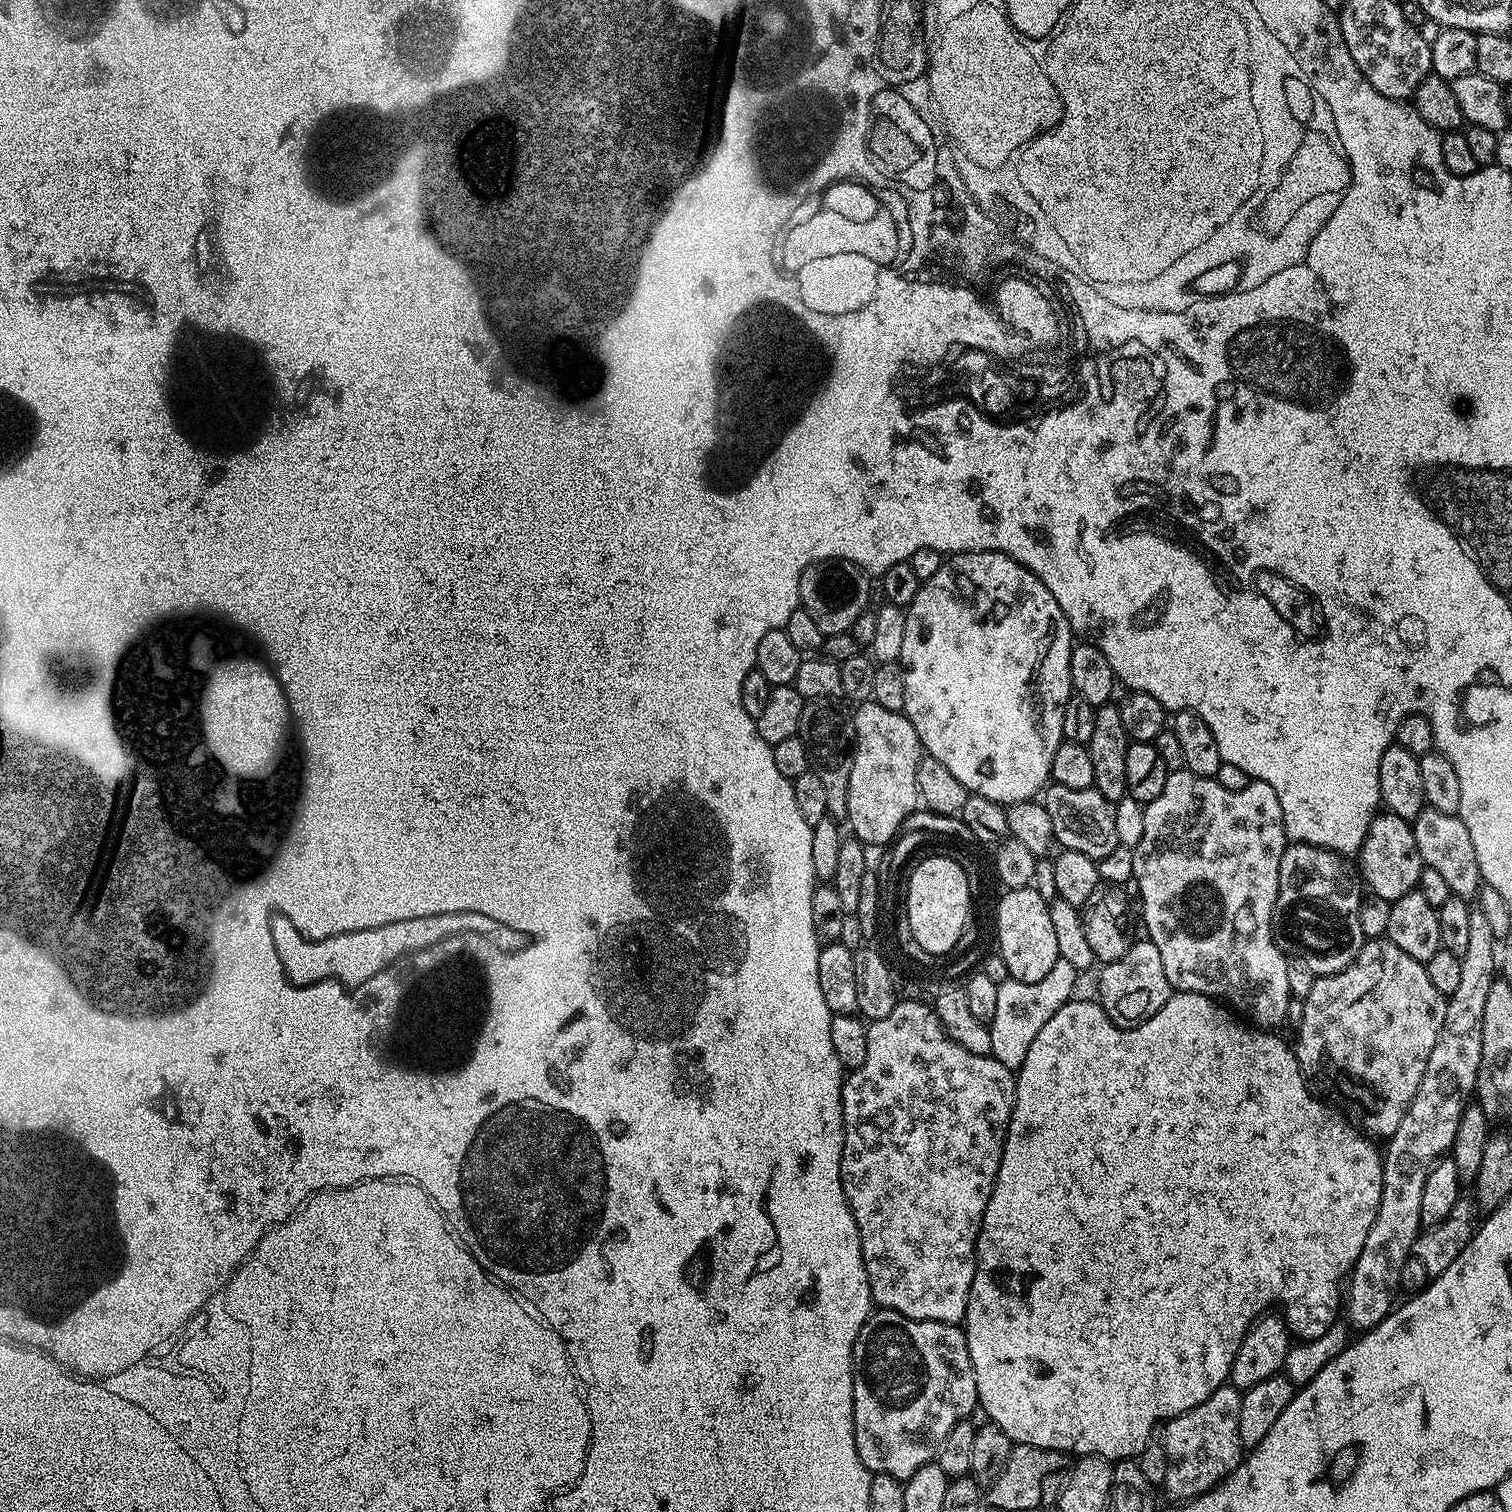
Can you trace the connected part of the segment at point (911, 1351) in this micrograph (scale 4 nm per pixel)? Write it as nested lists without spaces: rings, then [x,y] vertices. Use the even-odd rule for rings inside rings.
[[[880,1308],[873,1311],[865,1319],[864,1324],[858,1329],[854,1350],[852,1351],[852,1373],[854,1374],[854,1414],[850,1422],[854,1426],[854,1442],[856,1443],[856,1456],[862,1458],[865,1469],[875,1474],[885,1472],[898,1481],[906,1481],[924,1464],[931,1464],[937,1459],[938,1453],[944,1441],[952,1435],[953,1429],[961,1423],[963,1416],[972,1412],[972,1407],[977,1407],[976,1379],[970,1362],[970,1350],[964,1337],[964,1329],[960,1324],[947,1324],[937,1320],[915,1320],[909,1316],[903,1316],[892,1308]]]

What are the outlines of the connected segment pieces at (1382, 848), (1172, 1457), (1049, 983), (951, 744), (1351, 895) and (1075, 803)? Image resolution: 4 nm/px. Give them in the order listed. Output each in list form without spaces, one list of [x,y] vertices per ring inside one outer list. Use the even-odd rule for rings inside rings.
[[[1387,810],[1373,815],[1368,824],[1368,832],[1364,835],[1364,843],[1360,845],[1358,853],[1360,872],[1380,900],[1391,902],[1402,898],[1420,883],[1422,861],[1412,829],[1413,825],[1409,821],[1398,818],[1398,814]]]
[[[1225,1386],[1214,1390],[1206,1402],[1186,1410],[1182,1414],[1173,1416],[1163,1425],[1164,1436],[1159,1437],[1160,1444],[1166,1450],[1166,1478],[1164,1479],[1163,1491],[1168,1491],[1169,1501],[1183,1502],[1192,1500],[1195,1496],[1201,1496],[1215,1488],[1220,1481],[1225,1480],[1242,1459],[1242,1449],[1238,1438],[1238,1410],[1242,1392],[1233,1386]]]
[[[1058,959],[1054,962],[1054,970],[1046,974],[1046,978],[1038,978],[1038,982],[1022,982],[1011,978],[999,981],[998,1007],[994,1009],[994,1018],[988,1029],[990,1034],[991,1056],[1002,1066],[1019,1070],[1022,1062],[1026,1062],[1026,1050],[1030,1050],[1030,1042],[1038,1038],[1038,1030],[1054,1018],[1056,1011],[1073,999],[1078,973],[1070,962]]]
[[[958,552],[949,555],[941,563],[940,569],[935,571],[934,576],[921,583],[916,596],[906,609],[906,634],[902,637],[898,661],[901,670],[904,671],[906,684],[903,713],[914,726],[920,739],[921,749],[946,766],[968,794],[985,796],[995,804],[1005,806],[1031,801],[1049,783],[1052,759],[1064,740],[1062,730],[1064,707],[1074,696],[1072,679],[1069,676],[1069,660],[1073,643],[1074,633],[1062,606],[1058,606],[1054,594],[1050,594],[1044,583],[1024,565],[1010,558],[1005,552]]]
[[[1299,842],[1289,843],[1282,854],[1278,898],[1272,911],[1272,937],[1276,939],[1276,944],[1285,954],[1290,954],[1293,961],[1301,960],[1312,971],[1313,977],[1332,976],[1342,971],[1365,947],[1364,928],[1360,925],[1360,892],[1356,889],[1347,866],[1340,860],[1343,859],[1327,848],[1318,848],[1314,844]],[[1320,915],[1332,916],[1333,920],[1332,933],[1324,940],[1325,952],[1303,952],[1304,940],[1300,935],[1304,932],[1304,923],[1307,922],[1308,916]]]
[[[1052,782],[1043,789],[1042,805],[1050,816],[1054,841],[1061,849],[1078,850],[1095,861],[1106,858],[1110,850],[1118,847],[1114,830],[1113,801],[1102,798],[1096,787],[1070,790],[1070,786]]]

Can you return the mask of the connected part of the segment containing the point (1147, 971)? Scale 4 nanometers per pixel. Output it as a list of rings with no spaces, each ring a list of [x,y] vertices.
[[[1147,938],[1133,939],[1129,943],[1126,954],[1122,954],[1117,960],[1107,961],[1101,968],[1104,969],[1101,970],[1100,981],[1096,984],[1097,990],[1100,991],[1098,1003],[1104,1009],[1105,1015],[1117,1026],[1135,1026],[1140,1021],[1148,1019],[1168,1001],[1174,991],[1168,985],[1166,970],[1162,967],[1162,954],[1158,954],[1158,946],[1154,946],[1154,942]]]

